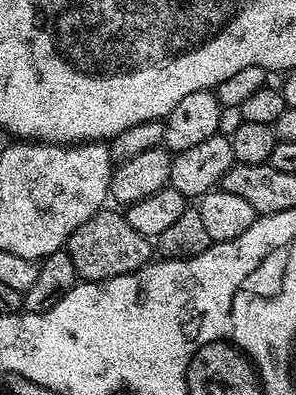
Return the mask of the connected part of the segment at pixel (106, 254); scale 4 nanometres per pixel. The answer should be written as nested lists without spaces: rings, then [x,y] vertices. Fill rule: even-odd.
[[[101,209],[94,217],[82,221],[74,233],[70,233],[66,250],[74,263],[77,276],[85,283],[101,283],[114,277],[129,275],[148,266],[154,259],[153,240],[130,226],[127,214],[119,210]]]

